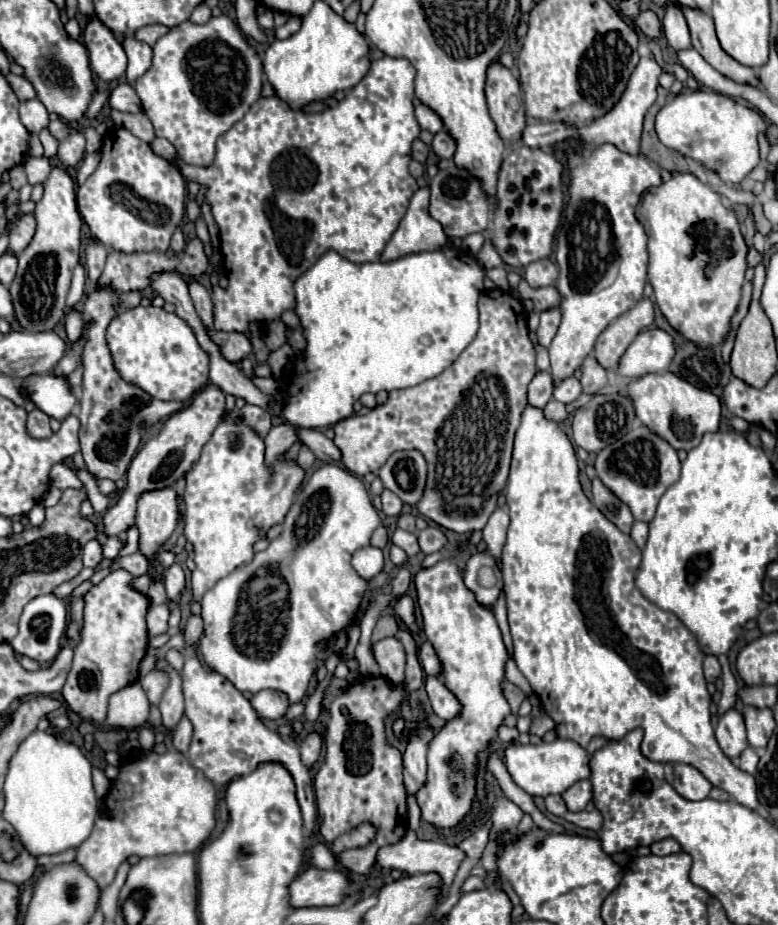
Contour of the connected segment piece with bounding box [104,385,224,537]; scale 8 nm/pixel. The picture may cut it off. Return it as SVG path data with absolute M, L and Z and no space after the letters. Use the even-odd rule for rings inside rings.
M208 385L204 387L200 393L196 393L192 397L190 403L186 403L184 409L180 409L178 413L174 413L162 427L162 431L152 437L132 459L128 473L126 473L126 487L120 493L118 501L106 511L104 515L104 527L106 527L106 535L118 535L122 531L128 531L134 525L136 519L136 503L140 499L142 493L146 491L156 491L162 487L172 487L176 485L178 479L182 479L192 465L198 461L202 447L208 443L208 439L214 433L214 427L220 423L224 413L224 393L214 387Z

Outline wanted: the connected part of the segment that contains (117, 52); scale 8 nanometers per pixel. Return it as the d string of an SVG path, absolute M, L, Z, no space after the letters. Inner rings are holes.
M90 17L84 25L84 45L90 53L90 65L100 79L116 81L124 77L128 65L126 53L114 33L96 17Z

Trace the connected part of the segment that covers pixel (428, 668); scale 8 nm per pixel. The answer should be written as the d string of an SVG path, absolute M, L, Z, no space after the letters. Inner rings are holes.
M424 641L418 647L418 657L420 657L420 665L422 665L426 675L436 675L436 677L440 675L442 665L440 665L440 661L438 661L438 657L436 657L436 653L434 653L434 649L432 649L432 645L428 641Z

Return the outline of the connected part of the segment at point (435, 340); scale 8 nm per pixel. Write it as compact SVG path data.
M444 247L442 251L426 251L426 253L412 253L412 255L404 255L396 261L390 261L390 263L352 263L344 257L340 257L336 251L328 251L324 253L302 277L298 277L296 285L296 315L300 317L300 323L304 327L304 337L308 341L308 347L306 347L306 353L304 357L298 361L298 371L296 375L286 375L284 381L282 381L282 389L286 385L286 395L288 395L288 401L286 401L286 407L282 411L284 419L288 421L288 425L278 425L278 427L272 427L270 433L264 437L264 445L266 445L266 451L264 451L264 463L268 467L272 467L276 463L276 459L294 445L296 441L296 431L298 427L308 427L308 429L320 429L320 427L330 427L330 425L336 425L340 419L346 419L352 415L352 405L354 401L360 399L362 393L378 393L380 389L384 391L392 391L392 389L404 389L404 387L412 387L412 385L418 385L430 377L436 377L440 375L446 367L450 367L456 357L468 347L468 343L476 337L478 333L478 297L480 293L484 291L484 269L480 267L480 263L476 259L472 259L468 253L460 251L460 249L454 249L454 247Z

